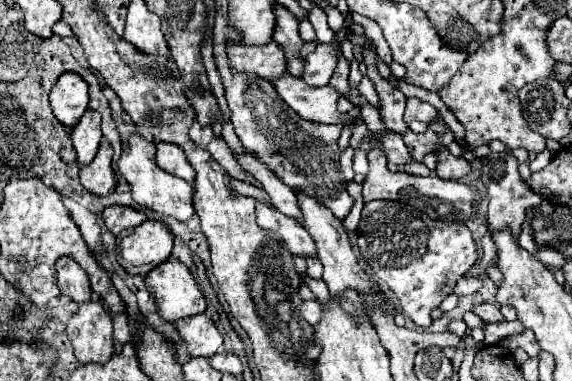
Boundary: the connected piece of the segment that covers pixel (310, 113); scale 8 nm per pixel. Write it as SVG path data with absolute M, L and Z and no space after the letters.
M284 74L274 82L274 88L284 98L284 102L304 120L342 126L350 126L354 122L348 114L338 112L336 102L340 98L340 92L332 86L310 88L304 80Z

